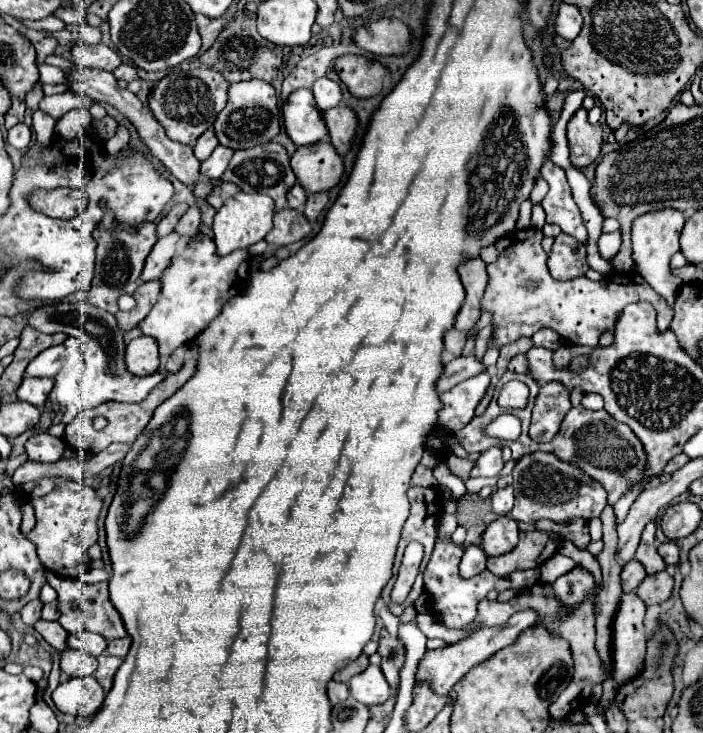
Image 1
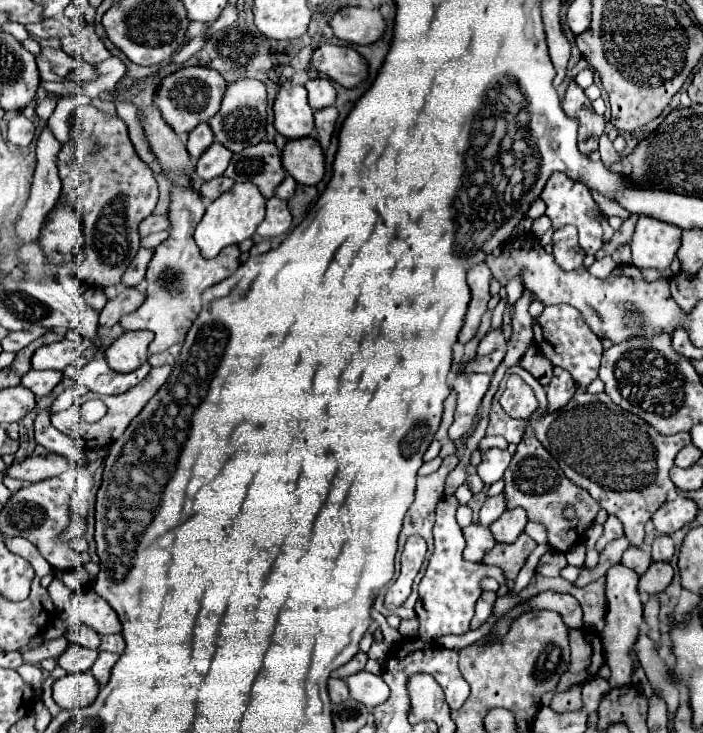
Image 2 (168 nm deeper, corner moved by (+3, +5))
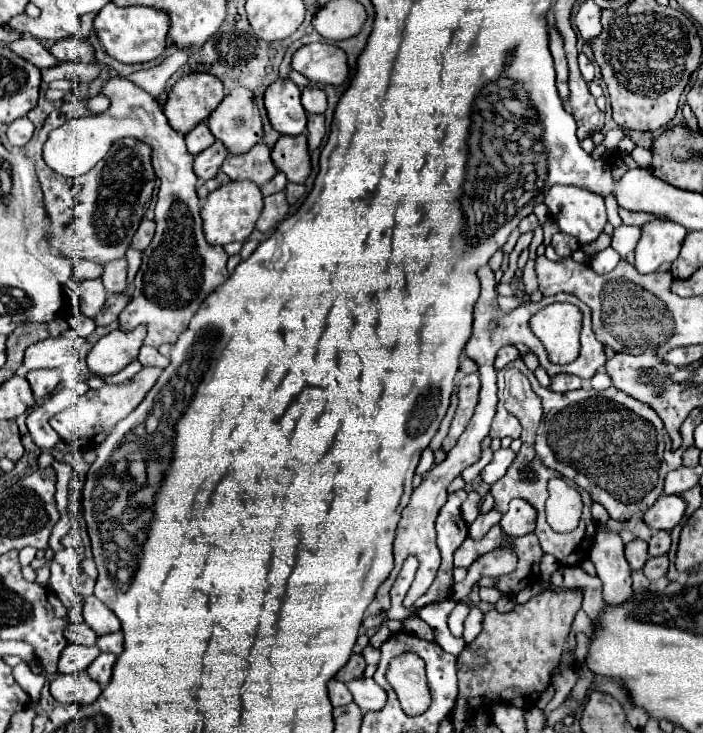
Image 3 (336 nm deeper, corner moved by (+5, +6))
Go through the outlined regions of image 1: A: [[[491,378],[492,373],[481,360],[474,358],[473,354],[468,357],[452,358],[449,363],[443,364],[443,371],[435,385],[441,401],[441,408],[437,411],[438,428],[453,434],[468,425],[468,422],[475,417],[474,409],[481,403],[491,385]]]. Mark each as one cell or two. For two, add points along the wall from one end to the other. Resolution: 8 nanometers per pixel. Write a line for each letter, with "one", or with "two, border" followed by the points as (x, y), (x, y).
A: two, border (487, 371), (484, 370), (474, 374), (439, 394)

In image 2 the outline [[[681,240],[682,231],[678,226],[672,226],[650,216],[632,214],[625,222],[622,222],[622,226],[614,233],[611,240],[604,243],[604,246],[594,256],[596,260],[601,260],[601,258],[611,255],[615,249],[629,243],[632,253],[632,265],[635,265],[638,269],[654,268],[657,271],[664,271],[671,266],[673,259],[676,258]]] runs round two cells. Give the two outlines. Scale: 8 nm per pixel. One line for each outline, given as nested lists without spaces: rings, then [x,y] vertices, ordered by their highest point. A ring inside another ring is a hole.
[[[632,214],[625,222],[622,222],[622,226],[614,233],[611,240],[604,243],[604,246],[594,254],[595,259],[601,260],[601,258],[611,255],[611,253],[614,252],[615,249],[620,248],[620,246],[630,243],[638,218],[639,215]]]
[[[639,215],[629,243],[632,265],[638,269],[666,270],[676,258],[681,240],[682,231],[678,226]]]

